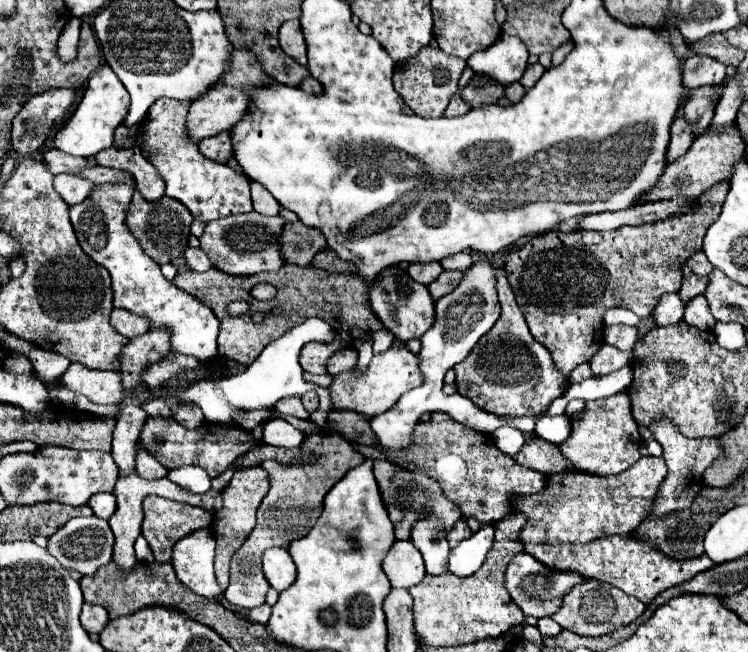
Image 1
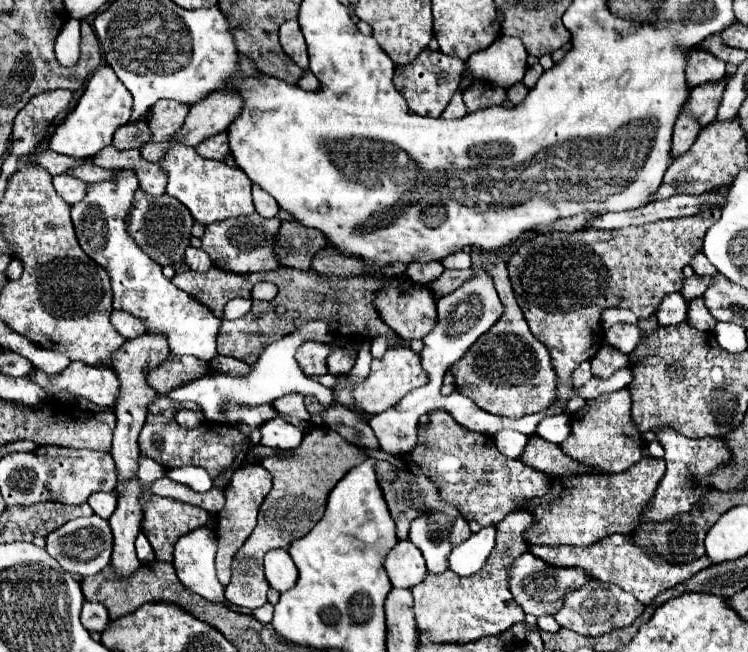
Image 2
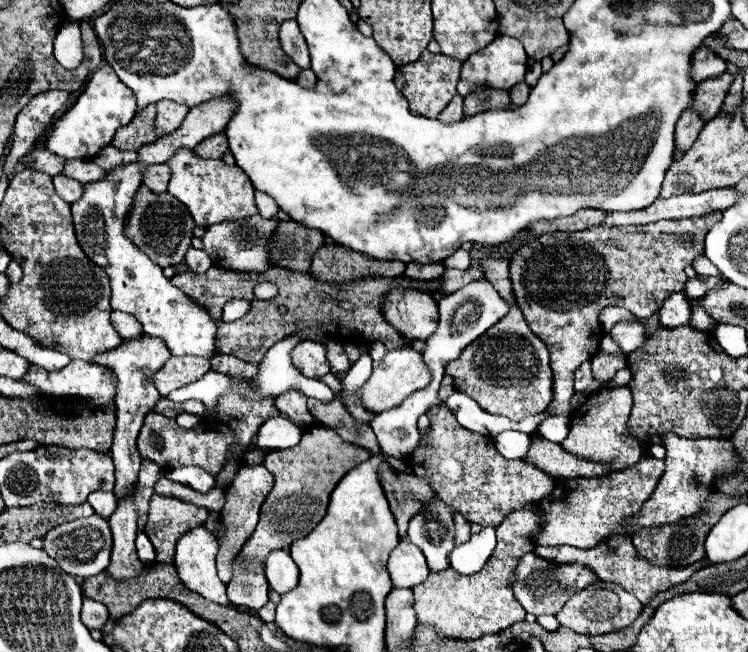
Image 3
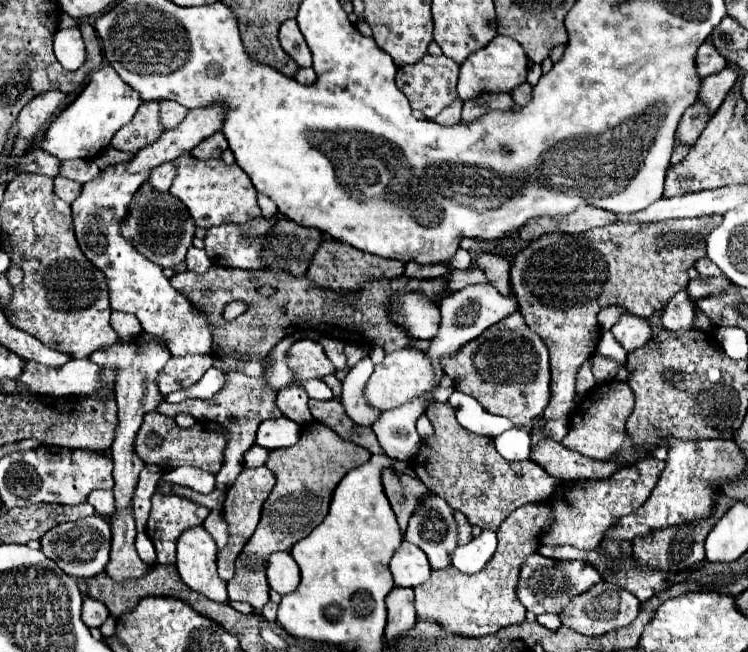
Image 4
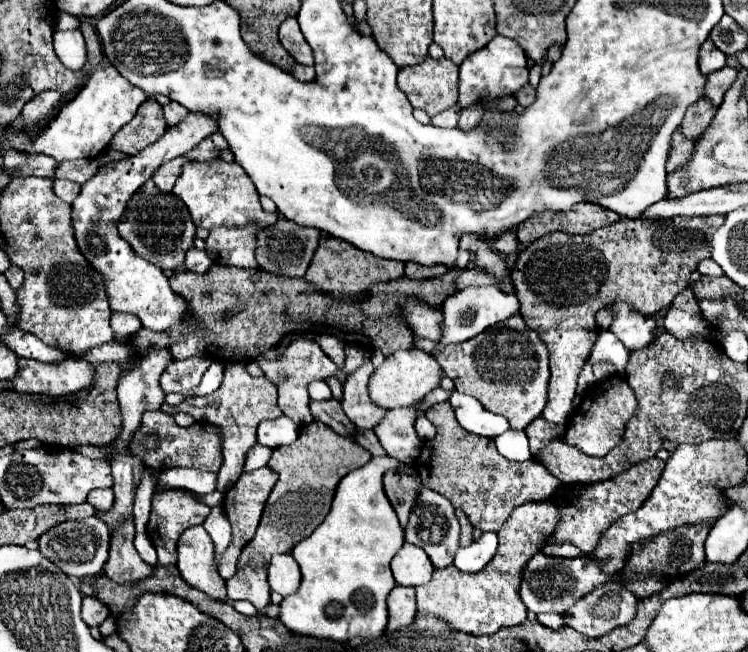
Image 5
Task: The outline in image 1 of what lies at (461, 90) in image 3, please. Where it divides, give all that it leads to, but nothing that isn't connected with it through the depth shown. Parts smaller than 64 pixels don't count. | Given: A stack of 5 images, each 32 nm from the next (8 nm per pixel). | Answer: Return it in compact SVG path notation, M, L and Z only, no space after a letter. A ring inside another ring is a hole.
M502 34L488 50L470 56L468 66L478 74L492 76L502 86L512 84L522 78L528 66L528 50L520 38Z

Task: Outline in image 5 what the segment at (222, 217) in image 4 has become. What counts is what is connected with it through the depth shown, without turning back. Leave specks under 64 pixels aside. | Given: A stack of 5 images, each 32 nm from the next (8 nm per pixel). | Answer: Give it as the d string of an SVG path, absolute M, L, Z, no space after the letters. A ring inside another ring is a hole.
M222 158L208 162L186 162L182 172L172 188L172 194L178 196L190 210L190 216L196 226L214 228L214 226L244 226L248 222L274 224L278 214L266 214L258 202L258 192L248 174L236 164L228 164Z

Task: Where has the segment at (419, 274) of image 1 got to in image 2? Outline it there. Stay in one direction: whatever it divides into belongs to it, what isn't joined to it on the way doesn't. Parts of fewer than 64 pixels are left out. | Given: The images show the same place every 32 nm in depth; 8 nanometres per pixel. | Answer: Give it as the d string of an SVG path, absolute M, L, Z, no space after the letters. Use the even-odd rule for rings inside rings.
M414 262L414 264L408 264L408 270L406 270L406 274L408 274L414 282L418 282L418 284L422 284L422 286L434 282L442 272L444 272L444 266L442 266L440 262L428 262L428 264L418 264L418 262Z

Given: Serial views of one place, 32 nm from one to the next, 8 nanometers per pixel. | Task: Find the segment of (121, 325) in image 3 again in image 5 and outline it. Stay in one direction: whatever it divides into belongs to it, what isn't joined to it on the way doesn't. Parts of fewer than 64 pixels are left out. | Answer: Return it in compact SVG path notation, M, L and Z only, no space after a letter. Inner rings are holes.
M112 312L110 326L116 332L118 342L128 342L128 338L132 338L142 328L142 324L140 324L140 320L136 320L136 316L124 314L124 312Z

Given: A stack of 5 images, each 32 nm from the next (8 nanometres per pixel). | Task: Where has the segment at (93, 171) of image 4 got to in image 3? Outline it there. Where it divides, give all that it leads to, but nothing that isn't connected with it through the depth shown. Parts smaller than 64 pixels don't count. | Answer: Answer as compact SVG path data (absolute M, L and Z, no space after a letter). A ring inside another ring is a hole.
M70 160L68 168L64 168L64 176L72 176L76 180L80 180L82 184L88 182L98 182L106 176L108 172L102 170L100 166L96 166L92 160Z

